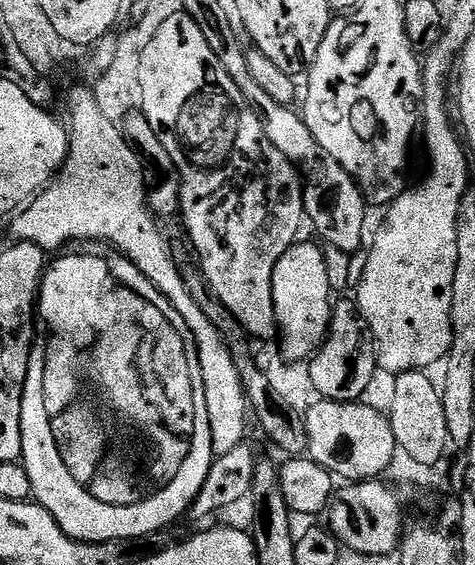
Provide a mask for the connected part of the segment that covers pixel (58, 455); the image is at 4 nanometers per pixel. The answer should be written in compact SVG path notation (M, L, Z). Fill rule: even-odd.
M69 254L46 269L41 279L39 318L45 321L49 329L49 347L41 363L37 360L30 362L21 401L21 458L27 476L31 476L33 498L56 520L59 528L63 528L67 537L76 542L106 542L156 535L156 530L190 513L193 502L211 472L215 457L207 400L203 392L203 359L197 354L189 355L189 349L195 346L193 332L169 299L160 294L147 279L138 276L136 266L117 258L109 258L105 262L97 254ZM128 278L135 279L134 290L125 283Z

